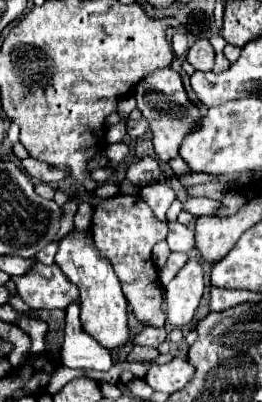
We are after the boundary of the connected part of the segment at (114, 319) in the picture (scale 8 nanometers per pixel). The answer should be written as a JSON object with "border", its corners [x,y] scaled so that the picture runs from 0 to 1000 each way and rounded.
{"border":[[[267,575],[229,604],[214,629],[214,654],[237,679],[305,719],[313,774],[305,799],[313,818],[351,833],[412,873],[450,873],[489,853],[489,759],[466,734],[458,694],[443,689],[427,654],[374,624],[344,575]]]}

